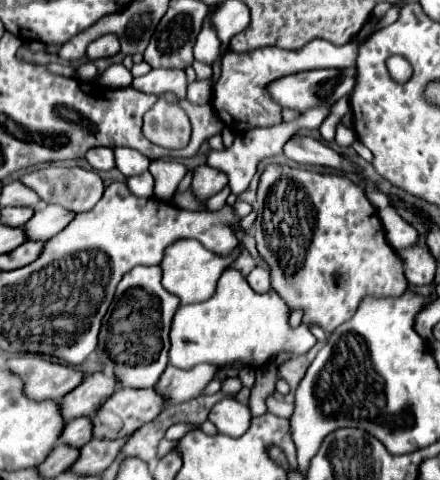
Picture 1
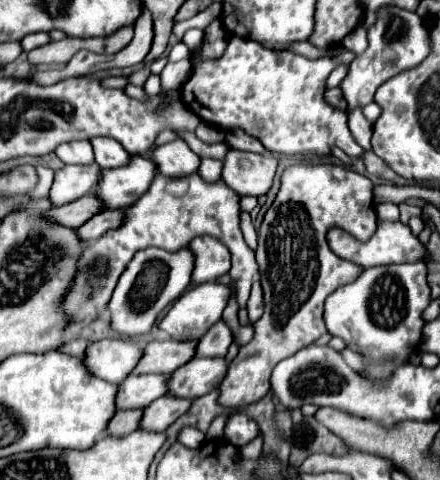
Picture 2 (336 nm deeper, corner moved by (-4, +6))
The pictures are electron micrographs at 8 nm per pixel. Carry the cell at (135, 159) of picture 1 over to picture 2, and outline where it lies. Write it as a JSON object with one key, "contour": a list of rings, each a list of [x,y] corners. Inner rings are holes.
{"contour":[[[93,138],[93,156],[101,168],[119,168],[129,162],[129,154],[117,140]]]}

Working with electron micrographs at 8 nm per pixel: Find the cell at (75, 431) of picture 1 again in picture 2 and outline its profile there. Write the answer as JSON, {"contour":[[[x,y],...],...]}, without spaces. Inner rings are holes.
{"contour":[[[139,374],[129,376],[129,380],[119,384],[117,410],[127,408],[145,408],[155,398],[167,394],[167,376],[165,374]]]}

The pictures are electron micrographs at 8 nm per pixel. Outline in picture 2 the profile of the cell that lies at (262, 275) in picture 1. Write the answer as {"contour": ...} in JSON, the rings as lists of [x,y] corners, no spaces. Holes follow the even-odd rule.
{"contour":[[[257,280],[253,282],[251,298],[247,302],[247,312],[249,312],[251,322],[257,322],[261,318],[261,314],[263,314],[263,292],[261,292],[261,286],[259,286]]]}

